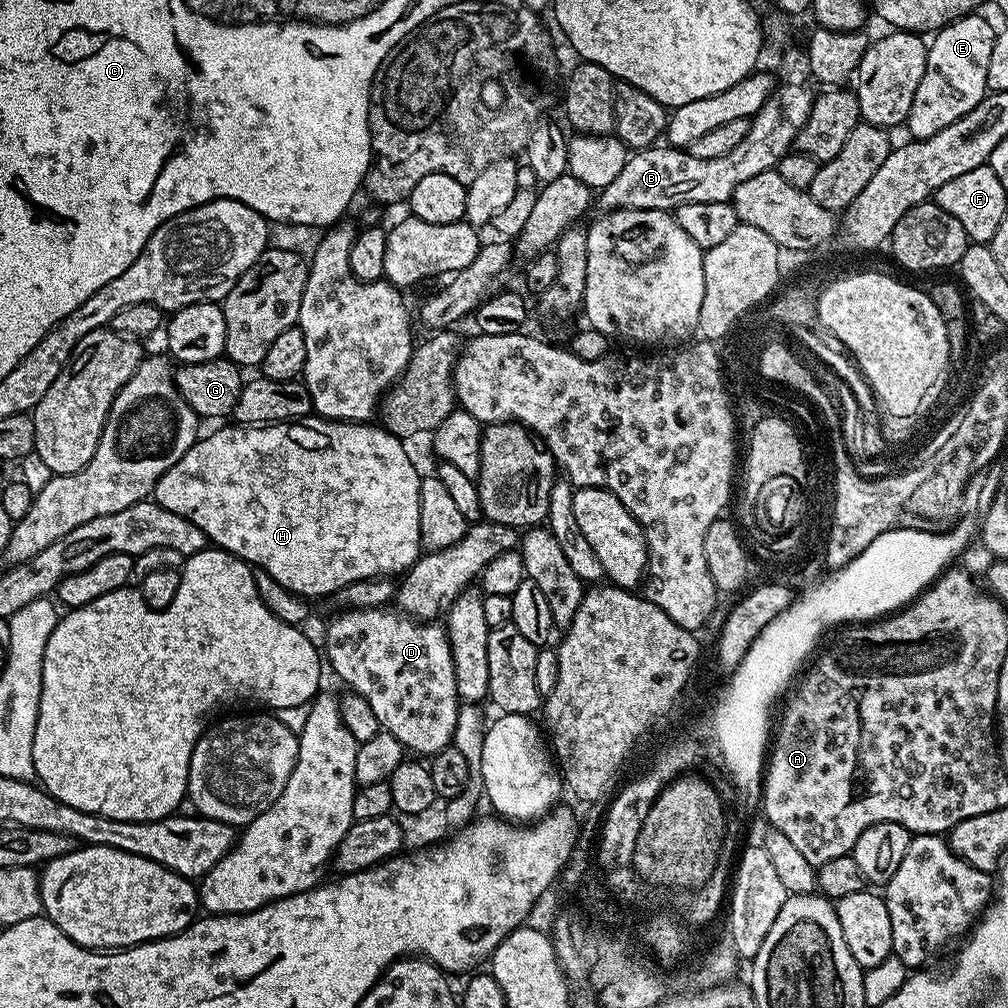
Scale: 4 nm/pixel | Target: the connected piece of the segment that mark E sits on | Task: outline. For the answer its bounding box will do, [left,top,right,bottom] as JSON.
[906,15,997,140]

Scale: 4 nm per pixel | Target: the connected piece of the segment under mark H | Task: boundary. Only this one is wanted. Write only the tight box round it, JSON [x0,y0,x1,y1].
[154,414,422,598]

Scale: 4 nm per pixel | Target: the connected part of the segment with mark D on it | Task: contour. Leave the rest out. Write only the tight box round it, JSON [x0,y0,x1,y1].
[322,608,462,758]

